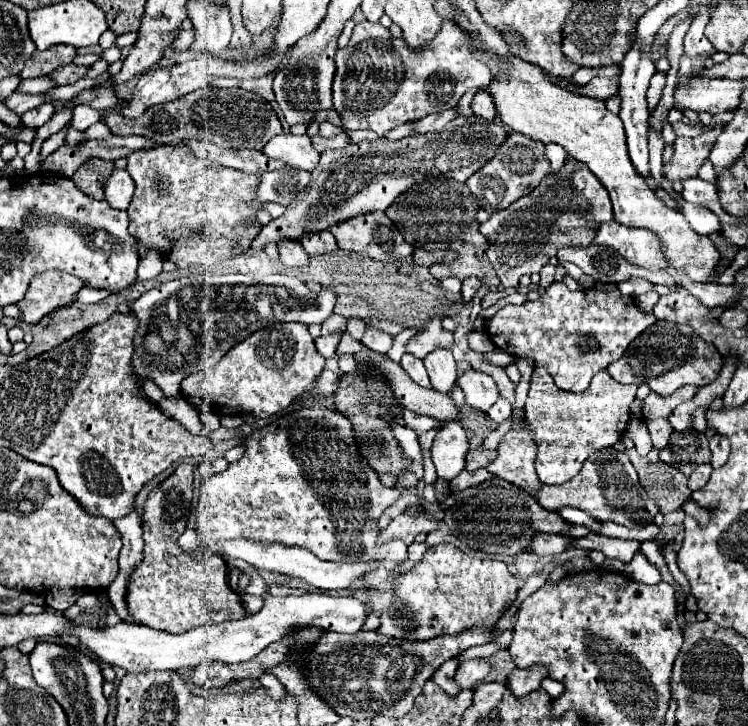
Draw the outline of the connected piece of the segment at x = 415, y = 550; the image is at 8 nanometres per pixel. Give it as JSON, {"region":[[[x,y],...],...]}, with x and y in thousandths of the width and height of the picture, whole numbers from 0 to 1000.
{"region":[[[552,747],[549,752],[547,752],[547,771],[541,774],[541,777],[536,777],[536,780],[531,780],[531,788],[544,788],[557,771],[563,771],[563,766],[568,763],[568,758],[571,758],[571,749],[568,747]]]}

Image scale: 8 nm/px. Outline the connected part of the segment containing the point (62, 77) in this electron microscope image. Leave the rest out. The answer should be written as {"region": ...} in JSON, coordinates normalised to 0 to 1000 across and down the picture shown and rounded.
{"region":[[[90,88],[90,91],[79,91],[79,94],[74,94],[63,107],[74,110],[76,118],[84,118],[84,116],[98,116],[98,113],[103,113],[103,110],[111,107],[114,102],[116,102],[116,94],[114,94],[114,91]]]}

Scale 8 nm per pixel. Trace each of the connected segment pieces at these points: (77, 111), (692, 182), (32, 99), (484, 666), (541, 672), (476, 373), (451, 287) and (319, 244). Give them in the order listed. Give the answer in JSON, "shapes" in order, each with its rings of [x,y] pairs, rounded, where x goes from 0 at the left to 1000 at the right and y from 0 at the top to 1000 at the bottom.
{"shapes":[[[[111,143],[111,146],[100,146],[100,149],[98,149],[98,165],[95,165],[98,176],[114,179],[114,176],[119,176],[119,174],[127,171],[127,168],[132,168],[132,154],[124,152],[122,146]]],[[[932,242],[926,245],[916,245],[913,248],[913,273],[924,281],[932,284],[943,284],[956,295],[964,295],[967,287],[961,284],[961,270],[959,270],[959,259],[951,251],[943,251]]],[[[17,127],[15,135],[7,138],[7,146],[9,146],[15,154],[20,154],[23,160],[28,160],[31,154],[36,154],[36,152],[52,146],[52,143],[57,143],[57,138],[55,138],[52,129],[41,132],[41,129],[25,129],[25,127]]],[[[632,906],[632,909],[624,909],[624,912],[614,915],[608,937],[616,948],[632,950],[638,942],[643,942],[648,937],[654,923],[656,923],[656,915],[648,906]]],[[[707,917],[702,923],[689,920],[678,934],[678,945],[686,953],[686,959],[697,961],[697,959],[705,959],[710,950],[718,950],[729,931],[731,931],[729,917]]],[[[627,507],[624,512],[619,512],[611,521],[611,529],[619,534],[624,545],[624,556],[646,567],[656,562],[656,556],[664,551],[664,543],[667,543],[659,521],[635,507]]],[[[608,382],[592,383],[588,386],[588,391],[598,405],[611,406],[616,402],[618,387]]],[[[440,317],[405,322],[402,336],[405,336],[405,342],[408,342],[408,347],[410,347],[413,353],[434,350],[434,347],[448,347],[448,344],[451,344],[451,333],[448,333],[448,328],[445,328],[445,322],[443,322]]]]}

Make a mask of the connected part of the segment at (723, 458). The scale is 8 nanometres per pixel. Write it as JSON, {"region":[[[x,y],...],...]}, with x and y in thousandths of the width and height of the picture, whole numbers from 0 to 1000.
{"region":[[[953,598],[953,601],[948,603],[948,617],[951,617],[951,623],[953,623],[953,628],[951,628],[951,642],[953,642],[953,645],[964,645],[964,642],[972,636],[975,617],[977,617],[972,601],[967,601],[967,598]]]}

